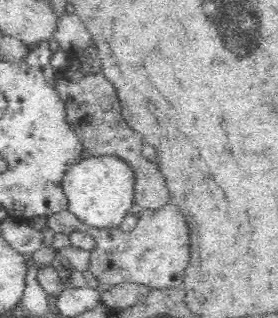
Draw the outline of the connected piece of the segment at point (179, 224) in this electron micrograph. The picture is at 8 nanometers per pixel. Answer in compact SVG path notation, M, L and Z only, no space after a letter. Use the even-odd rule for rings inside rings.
M174 203L163 209L143 210L138 215L135 229L122 230L119 227L99 228L82 222L69 209L48 216L46 226L54 233L71 234L75 231L93 236L97 248L90 253L88 271L97 278L104 289L111 289L119 283L137 283L151 290L182 288L183 273L187 269L190 255L190 241L187 225ZM167 207L167 209L165 209Z

